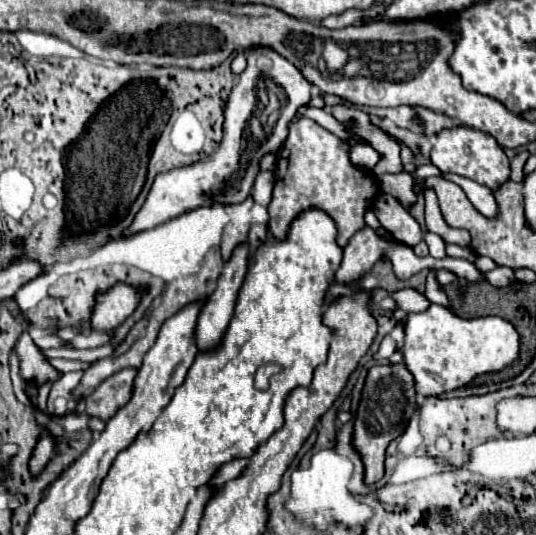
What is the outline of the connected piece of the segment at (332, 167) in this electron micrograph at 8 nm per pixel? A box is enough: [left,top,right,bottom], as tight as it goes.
[268,118,378,246]

